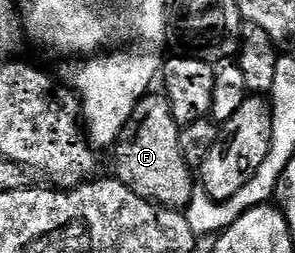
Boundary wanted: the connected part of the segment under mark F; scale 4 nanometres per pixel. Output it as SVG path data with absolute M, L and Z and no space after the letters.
M159 91L148 92L137 103L122 135L113 146L114 176L122 185L129 187L129 191L141 195L147 201L164 205L166 209L186 210L195 194L197 181L187 160L183 158L180 132L181 126L173 119L173 111L166 97Z

